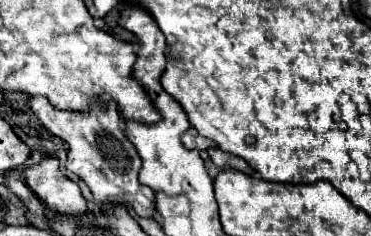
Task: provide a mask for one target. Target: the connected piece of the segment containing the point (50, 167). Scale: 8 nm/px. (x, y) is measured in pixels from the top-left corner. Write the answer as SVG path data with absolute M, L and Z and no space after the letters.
M45 157L43 161L27 167L23 171L25 183L31 191L41 199L41 203L49 211L57 213L87 213L87 203L77 187L77 183L69 181L55 157Z

